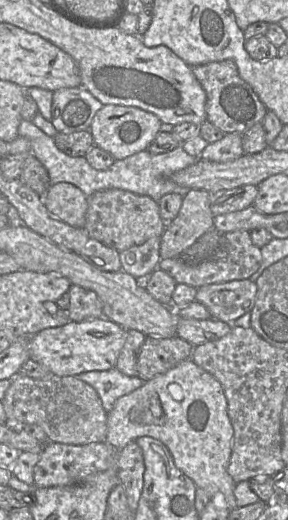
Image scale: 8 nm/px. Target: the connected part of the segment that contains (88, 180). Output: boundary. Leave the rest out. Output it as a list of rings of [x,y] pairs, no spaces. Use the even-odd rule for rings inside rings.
[[[21,120],[18,126],[18,136],[29,141],[31,145],[30,152],[47,170],[51,185],[61,182],[71,183],[78,187],[86,197],[108,189],[120,189],[137,195],[145,195],[155,202],[158,202],[165,194],[177,193],[184,196],[190,189],[177,185],[171,180],[171,175],[194,164],[200,158],[189,155],[180,145],[172,151],[161,154],[151,154],[146,150],[140,151],[122,160],[115,160],[106,170],[96,170],[87,162],[84,156],[71,157],[60,151],[56,147],[53,138],[46,135],[31,121]]]

